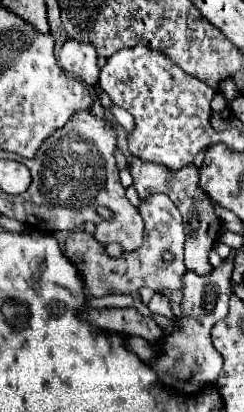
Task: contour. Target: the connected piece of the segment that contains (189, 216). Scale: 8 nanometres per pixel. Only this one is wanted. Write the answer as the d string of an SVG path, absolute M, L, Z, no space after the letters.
M132 157L130 161L130 173L134 177L134 187L140 195L140 199L144 199L144 195L154 195L154 193L164 193L168 195L176 207L182 213L184 219L184 227L186 227L186 267L198 275L206 275L210 273L210 269L214 269L208 263L208 251L214 247L218 233L220 233L220 221L214 215L214 207L212 201L208 199L208 195L200 189L198 185L198 167L196 165L186 165L180 171L172 173L168 171L164 165L156 165L156 163L148 163L148 161L140 161L138 157Z

